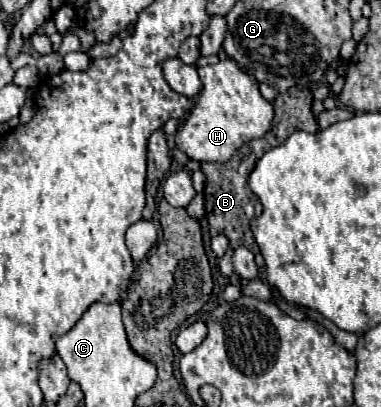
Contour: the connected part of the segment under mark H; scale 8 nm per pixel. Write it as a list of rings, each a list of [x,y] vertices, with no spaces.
[[[223,58],[209,66],[199,66],[197,72],[203,82],[203,90],[199,92],[183,128],[177,132],[175,142],[179,150],[197,162],[223,164],[245,142],[263,138],[269,132],[273,122],[273,104],[261,96],[257,80],[249,72],[243,72],[243,68],[239,68],[239,64],[231,58]]]

